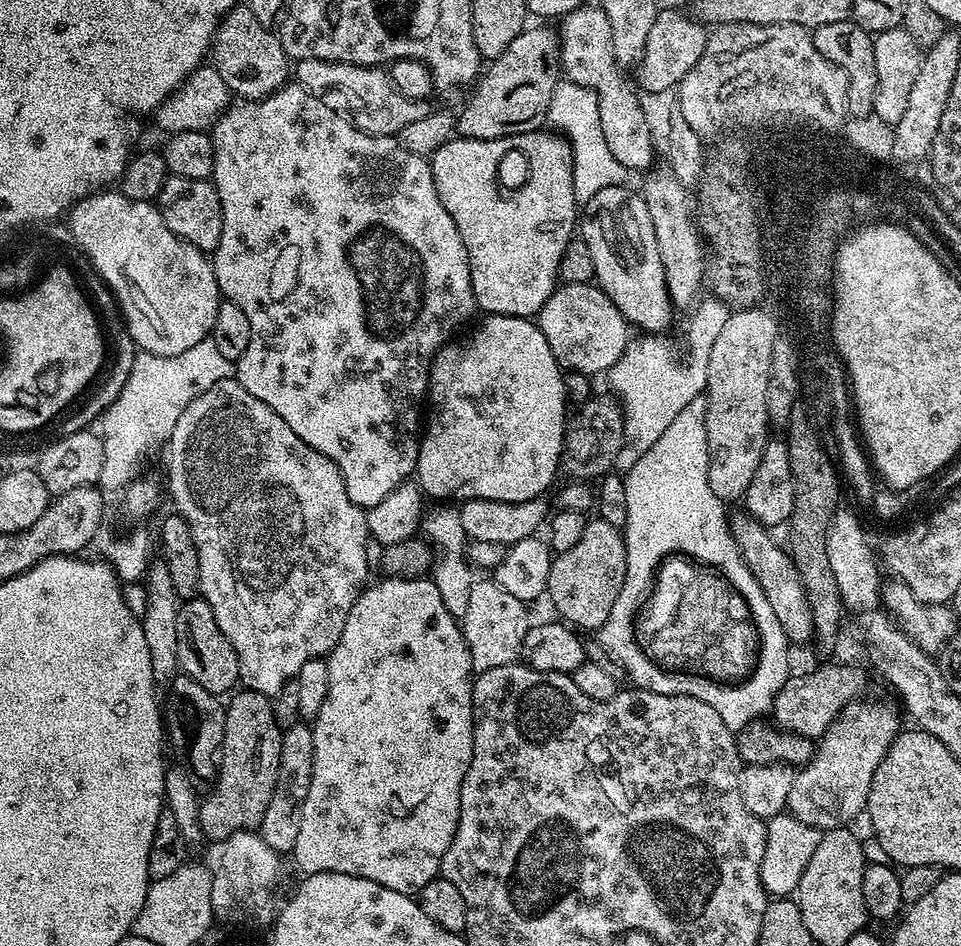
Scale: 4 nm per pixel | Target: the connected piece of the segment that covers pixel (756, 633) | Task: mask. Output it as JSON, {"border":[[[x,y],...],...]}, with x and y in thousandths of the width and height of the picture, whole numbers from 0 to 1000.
{"border":[[[695,581],[691,584],[678,598],[678,603],[674,605],[674,613],[672,613],[672,622],[670,626],[664,630],[664,636],[660,638],[660,645],[656,649],[656,677],[666,677],[666,681],[670,681],[670,693],[676,696],[676,704],[681,704],[689,715],[695,715],[695,717],[701,717],[701,715],[708,715],[708,717],[714,717],[714,719],[728,719],[728,721],[737,721],[745,727],[772,727],[776,725],[780,719],[785,719],[785,715],[789,712],[789,706],[793,704],[793,689],[795,689],[795,681],[797,681],[797,674],[795,674],[795,668],[791,666],[791,662],[787,662],[789,655],[783,653],[783,647],[774,634],[774,630],[768,626],[768,622],[762,617],[762,613],[755,609],[755,607],[745,607],[741,605],[739,600],[726,600],[724,592],[718,592],[718,590],[712,590],[712,588],[706,588],[706,584],[701,581]]]}

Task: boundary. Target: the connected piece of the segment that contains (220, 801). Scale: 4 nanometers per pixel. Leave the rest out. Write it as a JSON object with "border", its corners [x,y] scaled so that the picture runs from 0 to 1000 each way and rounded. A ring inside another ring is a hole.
{"border":[[[257,729],[247,730],[241,738],[233,749],[233,779],[221,838],[208,846],[208,878],[213,889],[232,890],[249,879],[270,876],[289,822],[293,771],[285,759],[282,739]]]}

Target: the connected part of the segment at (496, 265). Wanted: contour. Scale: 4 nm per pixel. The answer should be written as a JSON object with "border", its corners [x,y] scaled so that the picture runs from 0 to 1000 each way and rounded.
{"border":[[[574,137],[517,148],[471,146],[451,163],[447,172],[456,209],[460,209],[464,226],[472,230],[481,260],[485,260],[496,327],[514,334],[557,335],[581,303],[583,278],[601,241],[595,155],[591,149]]]}

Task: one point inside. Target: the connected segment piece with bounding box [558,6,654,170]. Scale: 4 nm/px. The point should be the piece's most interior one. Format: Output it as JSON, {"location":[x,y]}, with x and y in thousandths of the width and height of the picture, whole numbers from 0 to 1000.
{"location":[610,61]}

